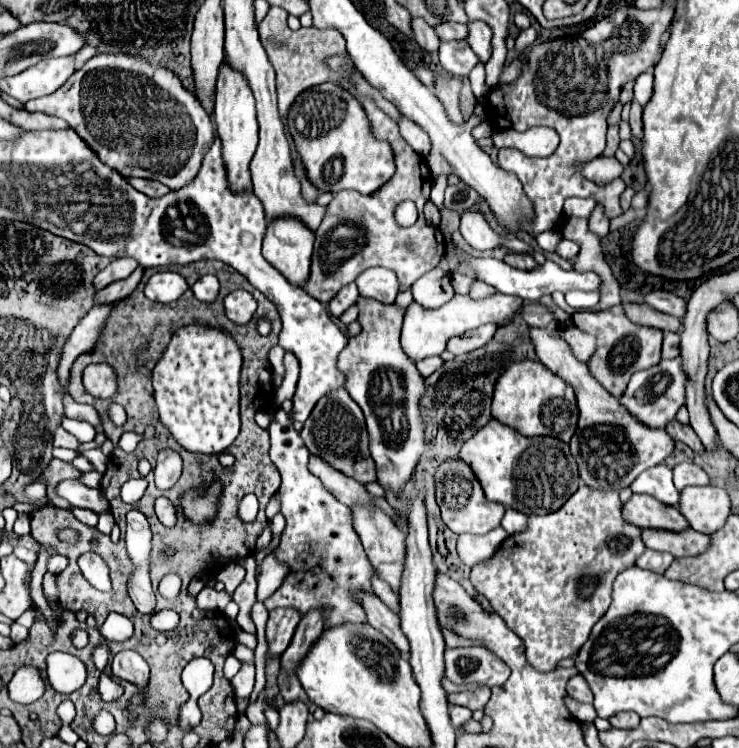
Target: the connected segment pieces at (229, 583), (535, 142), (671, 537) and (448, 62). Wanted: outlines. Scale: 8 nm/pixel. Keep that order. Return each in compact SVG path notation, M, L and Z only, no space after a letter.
M229 564L227 568L221 568L217 574L217 580L225 584L225 590L229 596L233 596L235 588L243 582L243 578L245 578L245 568L239 564Z
M535 126L525 132L517 130L499 130L493 134L497 148L517 148L527 156L551 156L559 144L555 130L545 126Z
M643 530L643 542L651 550L669 552L675 558L685 558L685 556L703 554L711 544L711 536L699 534L695 530L685 530L685 532Z
M443 42L439 48L441 66L455 76L469 76L479 58L467 42Z

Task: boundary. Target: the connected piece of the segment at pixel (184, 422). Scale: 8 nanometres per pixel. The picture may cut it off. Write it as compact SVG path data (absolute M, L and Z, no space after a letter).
M207 326L179 328L153 370L159 418L189 452L221 454L239 434L241 352L223 330Z

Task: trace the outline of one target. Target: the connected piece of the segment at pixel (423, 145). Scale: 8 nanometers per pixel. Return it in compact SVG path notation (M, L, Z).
M405 116L401 118L403 124L399 124L401 128L401 136L409 142L409 146L413 146L415 152L419 152L423 158L429 154L429 148L431 148L431 142L429 142L429 136L417 126L413 124L411 120L407 120Z

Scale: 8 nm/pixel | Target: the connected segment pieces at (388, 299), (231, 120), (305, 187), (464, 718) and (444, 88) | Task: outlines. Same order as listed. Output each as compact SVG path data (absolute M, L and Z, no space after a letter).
M369 268L357 276L359 294L375 298L383 304L393 304L399 294L399 280L395 272L387 268Z
M227 62L219 68L217 78L217 92L215 92L215 112L213 112L217 134L223 142L223 160L227 166L227 178L231 184L231 190L251 190L251 174L249 174L249 162L257 148L257 118L255 118L255 100L251 96L251 88L247 84L247 78L233 70Z
M297 164L295 170L299 172L299 178L301 178L301 192L303 192L303 198L305 198L307 202L315 202L315 198L319 196L319 190L317 190L311 182L305 180L305 172L303 172L303 166L301 166L301 164Z
M449 706L449 714L451 714L451 722L455 726L457 732L461 732L461 728L471 720L471 710L463 708L463 706Z
M439 74L435 78L435 94L437 98L445 104L447 114L451 116L451 120L455 122L463 122L461 110L459 110L459 92L461 92L461 80L451 76L451 74Z

